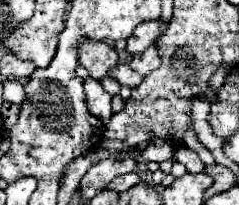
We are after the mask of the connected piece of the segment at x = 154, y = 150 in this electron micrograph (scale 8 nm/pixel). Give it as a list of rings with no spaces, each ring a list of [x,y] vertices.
[[[153,141],[153,143],[147,145],[147,149],[143,149],[143,151],[137,150],[141,157],[147,159],[147,161],[157,161],[157,163],[161,163],[161,161],[173,159],[173,145],[167,143],[167,141]]]

